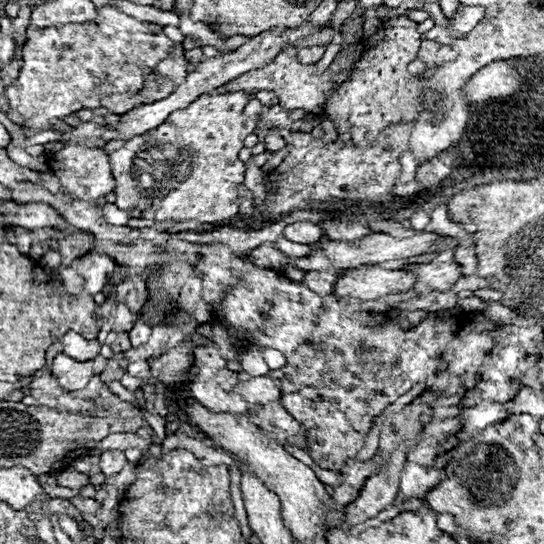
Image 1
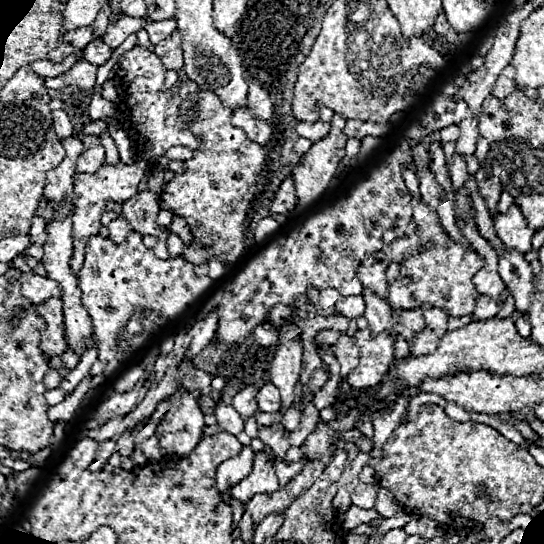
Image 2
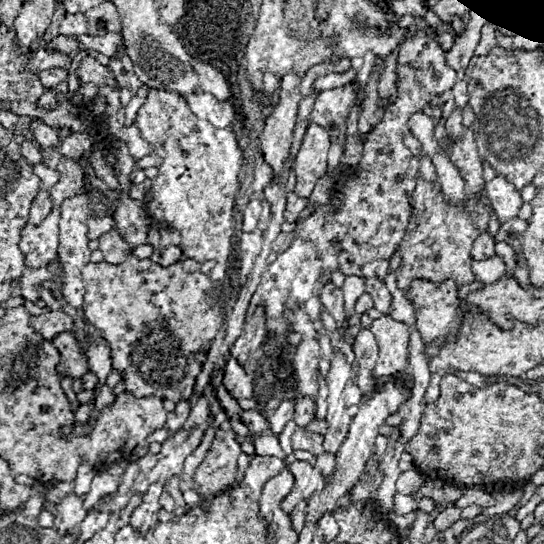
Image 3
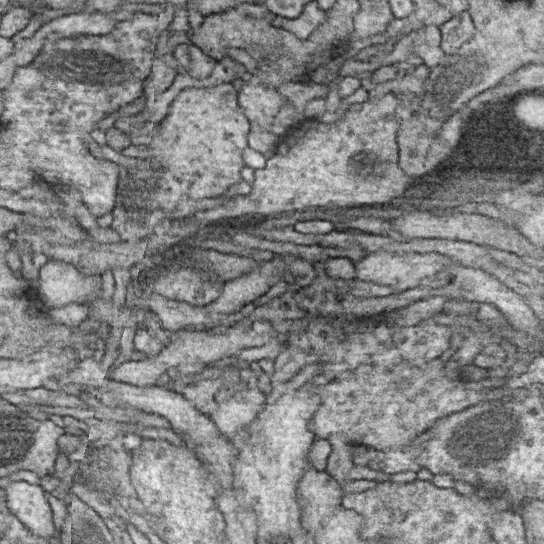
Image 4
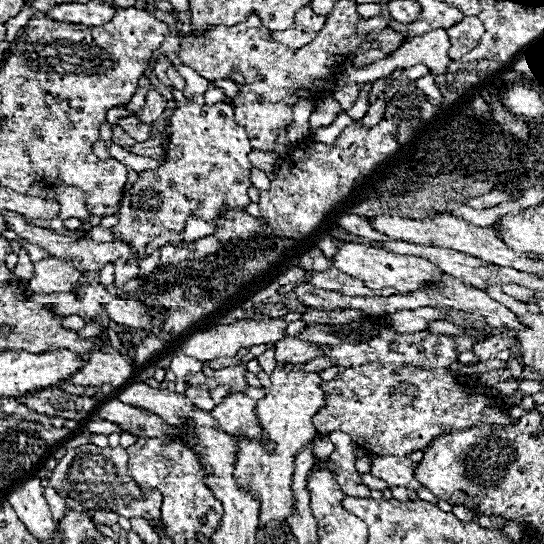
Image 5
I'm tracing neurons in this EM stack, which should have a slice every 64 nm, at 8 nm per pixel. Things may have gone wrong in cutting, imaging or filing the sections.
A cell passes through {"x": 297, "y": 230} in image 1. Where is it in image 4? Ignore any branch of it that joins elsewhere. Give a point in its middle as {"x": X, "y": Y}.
{"x": 304, "y": 227}

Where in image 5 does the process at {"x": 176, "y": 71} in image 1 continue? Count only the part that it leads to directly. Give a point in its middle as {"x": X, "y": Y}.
{"x": 156, "y": 102}

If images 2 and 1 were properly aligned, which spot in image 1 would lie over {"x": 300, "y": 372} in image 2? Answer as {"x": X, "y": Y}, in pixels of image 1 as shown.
{"x": 173, "y": 344}

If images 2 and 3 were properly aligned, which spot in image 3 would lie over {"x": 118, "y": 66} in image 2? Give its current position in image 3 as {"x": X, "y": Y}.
{"x": 75, "y": 88}

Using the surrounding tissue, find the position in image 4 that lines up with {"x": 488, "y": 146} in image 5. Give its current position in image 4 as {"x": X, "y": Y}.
{"x": 504, "y": 151}

